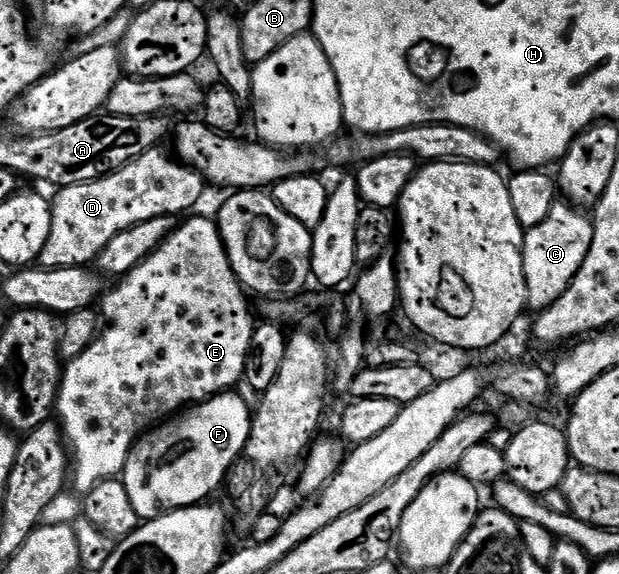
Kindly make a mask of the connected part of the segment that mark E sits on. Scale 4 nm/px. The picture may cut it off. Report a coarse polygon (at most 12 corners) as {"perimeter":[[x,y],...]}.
{"perimeter":[[187,219],[109,295],[55,414],[70,483],[243,380],[258,326]]}

